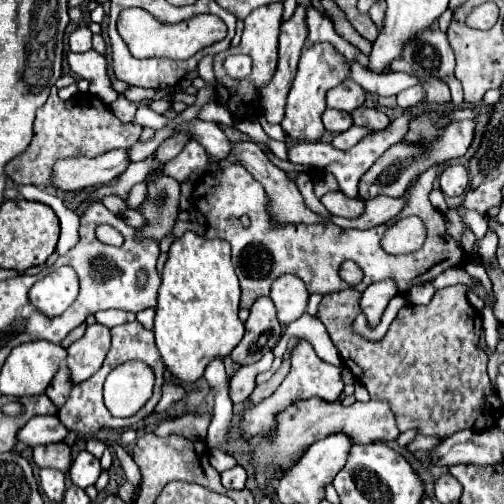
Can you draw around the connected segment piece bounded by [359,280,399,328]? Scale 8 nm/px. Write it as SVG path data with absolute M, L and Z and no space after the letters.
M381 280L381 282L375 282L371 284L363 294L361 294L361 300L359 300L359 306L361 306L361 312L365 314L367 318L367 326L369 328L375 328L389 304L389 300L397 294L399 290L395 288L395 282L393 280Z

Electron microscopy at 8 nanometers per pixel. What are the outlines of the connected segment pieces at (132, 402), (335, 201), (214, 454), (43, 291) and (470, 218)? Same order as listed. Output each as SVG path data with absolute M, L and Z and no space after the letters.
M143 362L119 364L105 380L105 406L117 408L115 416L133 416L153 394L155 374Z
M329 192L327 196L321 198L321 202L335 216L359 218L363 214L363 200L351 200L343 196L343 192Z
M211 450L211 466L217 470L217 472L225 472L233 466L237 466L235 458L231 454L227 454L225 450Z
M65 268L63 278L59 278L59 272L61 270L47 274L29 290L29 302L45 316L63 314L79 294L79 278L73 276L73 270Z
M465 212L465 222L471 226L471 232L477 236L477 240L481 240L487 232L487 216L479 216L477 212Z

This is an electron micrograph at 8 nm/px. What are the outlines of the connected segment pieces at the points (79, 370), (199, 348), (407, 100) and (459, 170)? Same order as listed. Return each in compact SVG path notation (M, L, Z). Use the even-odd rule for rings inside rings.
M103 324L87 326L83 338L79 338L67 348L69 352L67 366L71 370L73 384L91 378L101 368L109 348L111 348L111 330Z
M197 232L175 238L163 270L159 304L155 316L155 344L165 368L183 382L203 376L211 358L225 358L245 334L239 320L239 280L231 264L231 246L225 240L209 240Z
M419 84L411 86L411 88L407 88L407 90L403 90L403 92L397 94L397 104L401 108L409 108L411 104L417 104L421 100L423 100L423 88Z
M461 164L447 166L439 176L439 184L441 184L441 190L445 196L461 196L469 188L467 168Z

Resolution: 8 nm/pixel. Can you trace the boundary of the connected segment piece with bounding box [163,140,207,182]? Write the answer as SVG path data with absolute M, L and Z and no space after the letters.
M189 140L187 146L183 148L183 152L169 160L167 166L165 166L165 174L183 182L185 178L189 178L193 172L199 172L199 174L205 174L205 164L207 164L207 156L205 156L205 150L203 146L199 146L195 140Z

